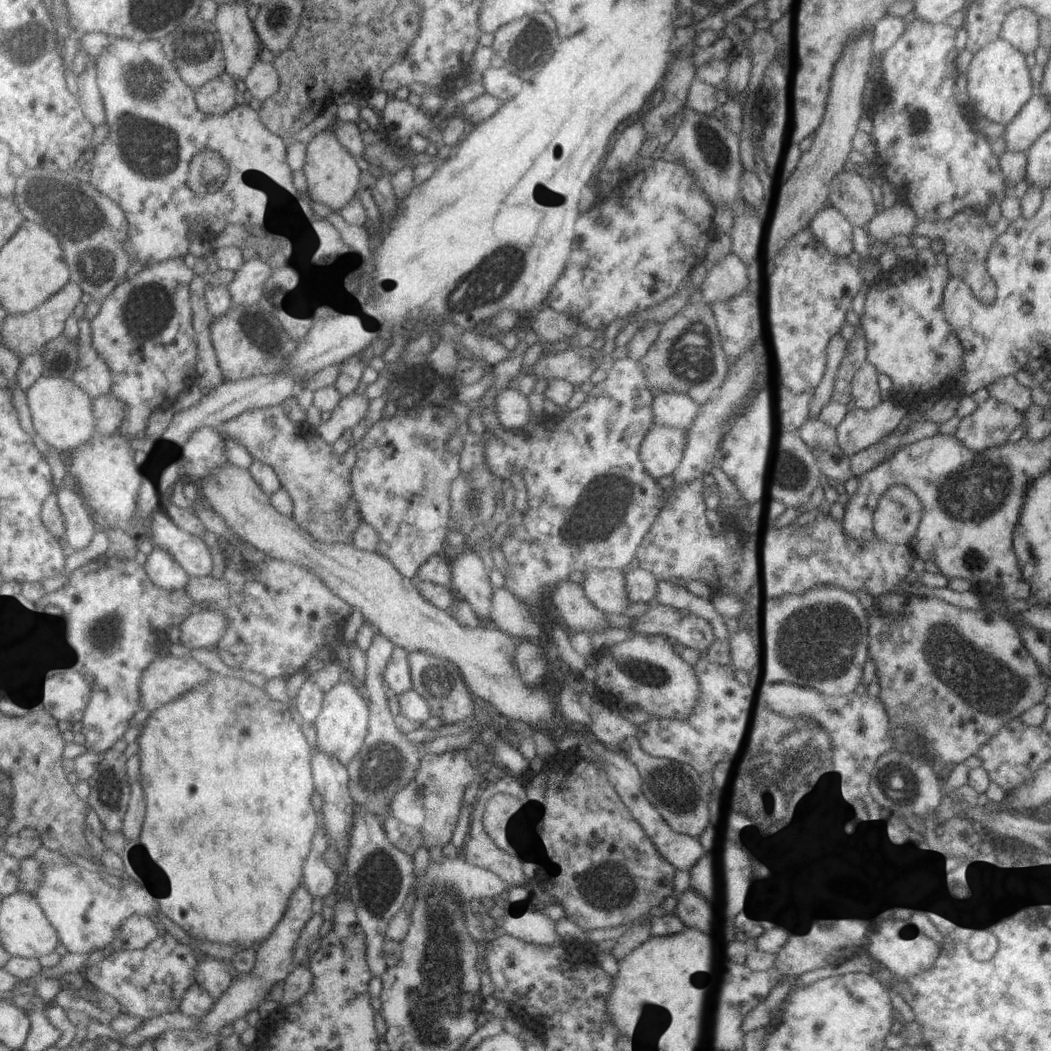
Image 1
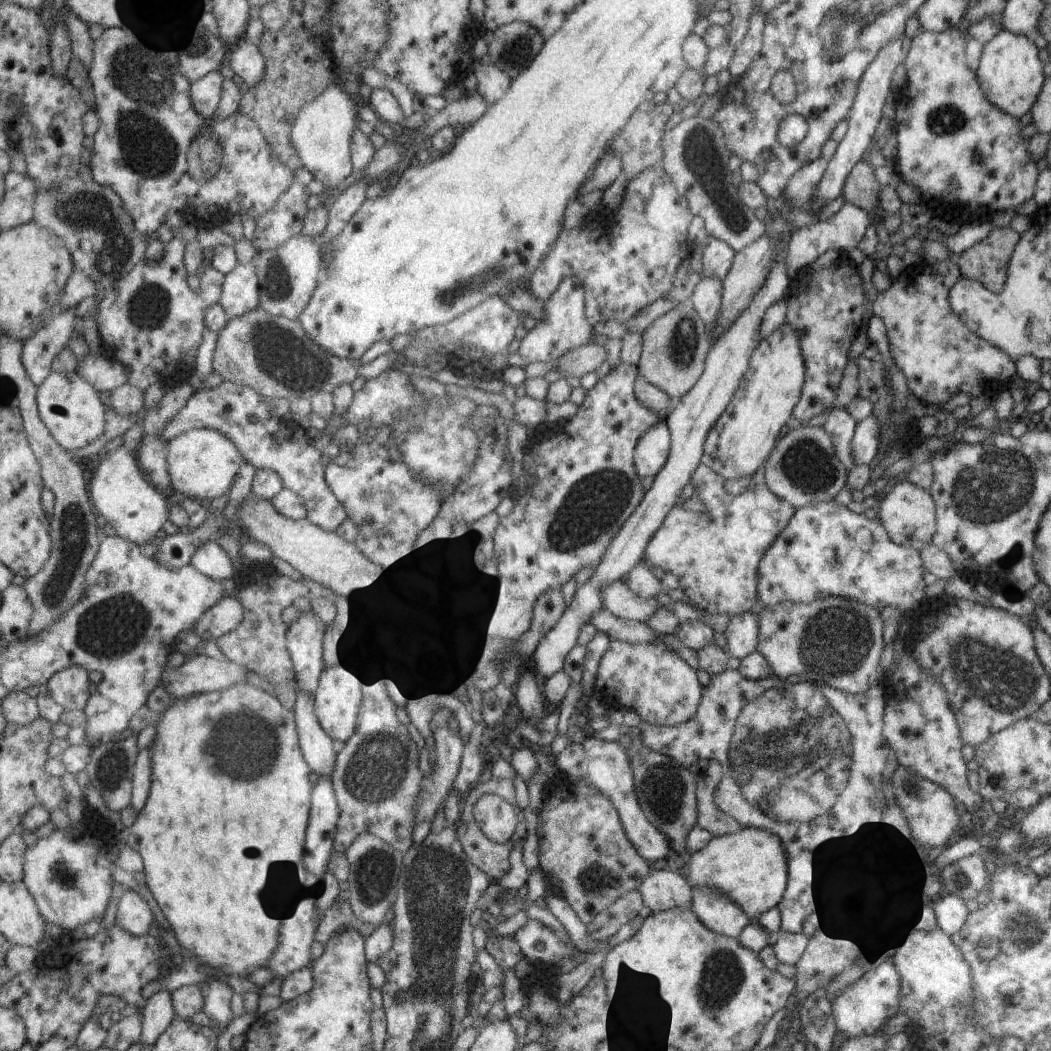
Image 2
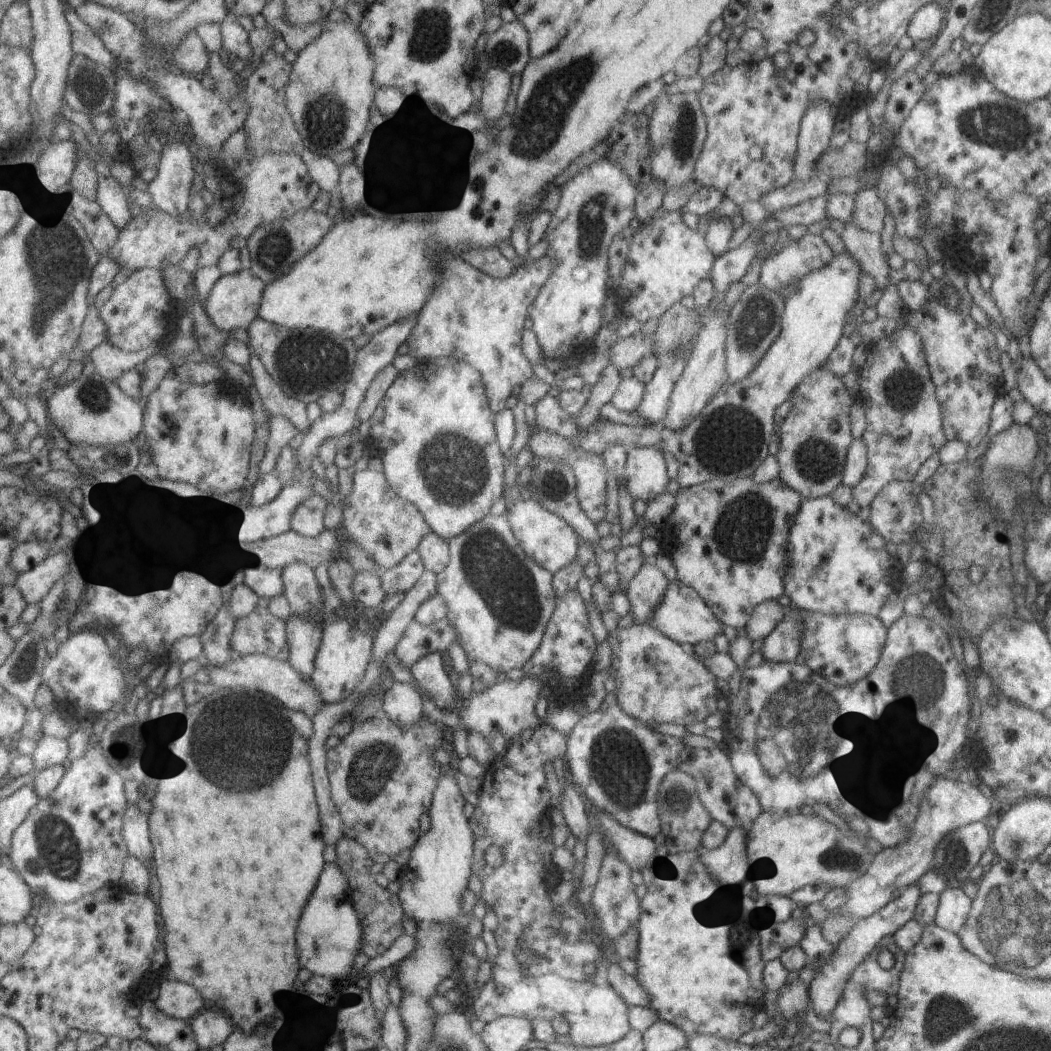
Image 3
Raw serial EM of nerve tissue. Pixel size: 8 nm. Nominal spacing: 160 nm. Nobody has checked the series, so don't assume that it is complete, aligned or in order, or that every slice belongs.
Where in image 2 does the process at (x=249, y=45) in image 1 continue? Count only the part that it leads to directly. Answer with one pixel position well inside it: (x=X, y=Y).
(x=232, y=8)

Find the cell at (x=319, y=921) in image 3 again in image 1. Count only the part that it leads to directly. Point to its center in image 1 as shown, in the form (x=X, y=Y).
(x=276, y=962)

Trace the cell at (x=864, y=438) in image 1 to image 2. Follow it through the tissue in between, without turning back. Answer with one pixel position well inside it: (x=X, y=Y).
(x=864, y=445)

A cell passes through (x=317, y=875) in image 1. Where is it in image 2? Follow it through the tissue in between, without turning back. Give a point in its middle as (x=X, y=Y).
(x=326, y=816)

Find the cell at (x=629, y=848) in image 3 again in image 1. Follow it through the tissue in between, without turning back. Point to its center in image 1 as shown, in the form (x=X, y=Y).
(x=698, y=914)

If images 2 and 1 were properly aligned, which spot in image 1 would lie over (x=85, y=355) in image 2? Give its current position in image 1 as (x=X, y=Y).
(x=87, y=355)

